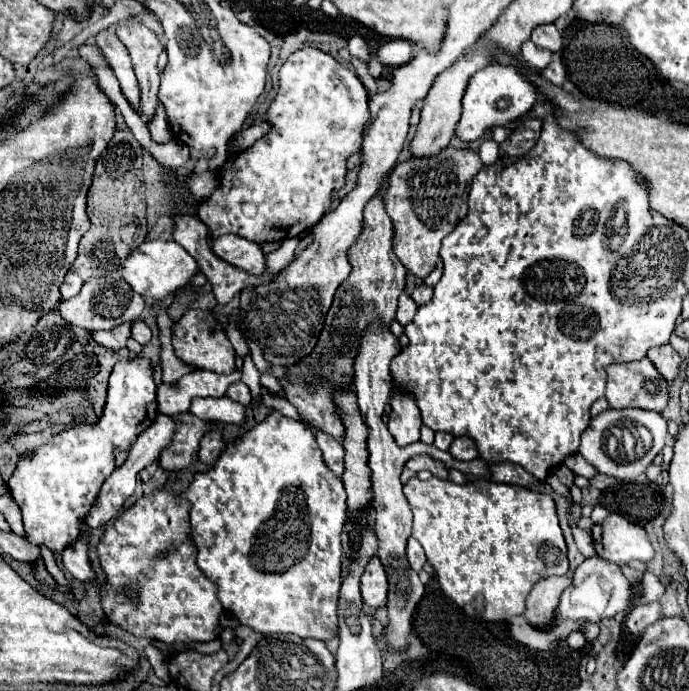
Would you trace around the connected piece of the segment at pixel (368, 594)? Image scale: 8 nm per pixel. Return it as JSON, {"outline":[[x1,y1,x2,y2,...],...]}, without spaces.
{"outline":[[374,556,374,560,368,562,368,566,362,574,362,598,370,608,386,606,388,578,386,578,386,572,376,556]]}

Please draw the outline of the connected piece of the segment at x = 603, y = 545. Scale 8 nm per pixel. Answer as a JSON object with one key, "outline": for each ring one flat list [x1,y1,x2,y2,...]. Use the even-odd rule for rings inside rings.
{"outline":[[610,514,602,524,596,524,592,538,596,554,614,564,628,564,630,560,650,562,654,558,654,548,644,528,620,514]]}

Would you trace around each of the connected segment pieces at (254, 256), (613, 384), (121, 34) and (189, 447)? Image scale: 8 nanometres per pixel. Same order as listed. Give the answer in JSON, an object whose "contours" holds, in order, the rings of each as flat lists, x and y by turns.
{"contours":[[[224,234,212,238,212,252,250,274,264,272,264,254,260,250,260,244,240,238,238,234]],[[642,358,638,362,626,362,626,364,610,364,604,368,608,374,606,384,606,400,610,408,642,408,652,412,664,412,668,406,668,384,662,380,660,372,654,368,650,358]],[[140,22,118,26,116,36,126,44,130,58,134,62,134,74,140,86,140,102,138,112,148,122,154,118,160,100,158,100,158,54,164,50,160,38]],[[184,412,184,414,176,416,176,420,180,422,180,426,174,434,174,440,170,442,170,448,162,450,160,460,158,460,160,466,166,468,168,472,186,468,186,466,192,464,192,460,196,460,200,438,210,428,208,422,196,418,190,412]]]}

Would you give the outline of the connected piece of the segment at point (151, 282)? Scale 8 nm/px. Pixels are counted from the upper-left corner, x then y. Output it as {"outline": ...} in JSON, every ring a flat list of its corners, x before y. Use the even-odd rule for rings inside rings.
{"outline":[[144,240,124,262,124,280,144,298,162,300,164,296,190,286,190,280,200,272,198,262,172,240]]}

